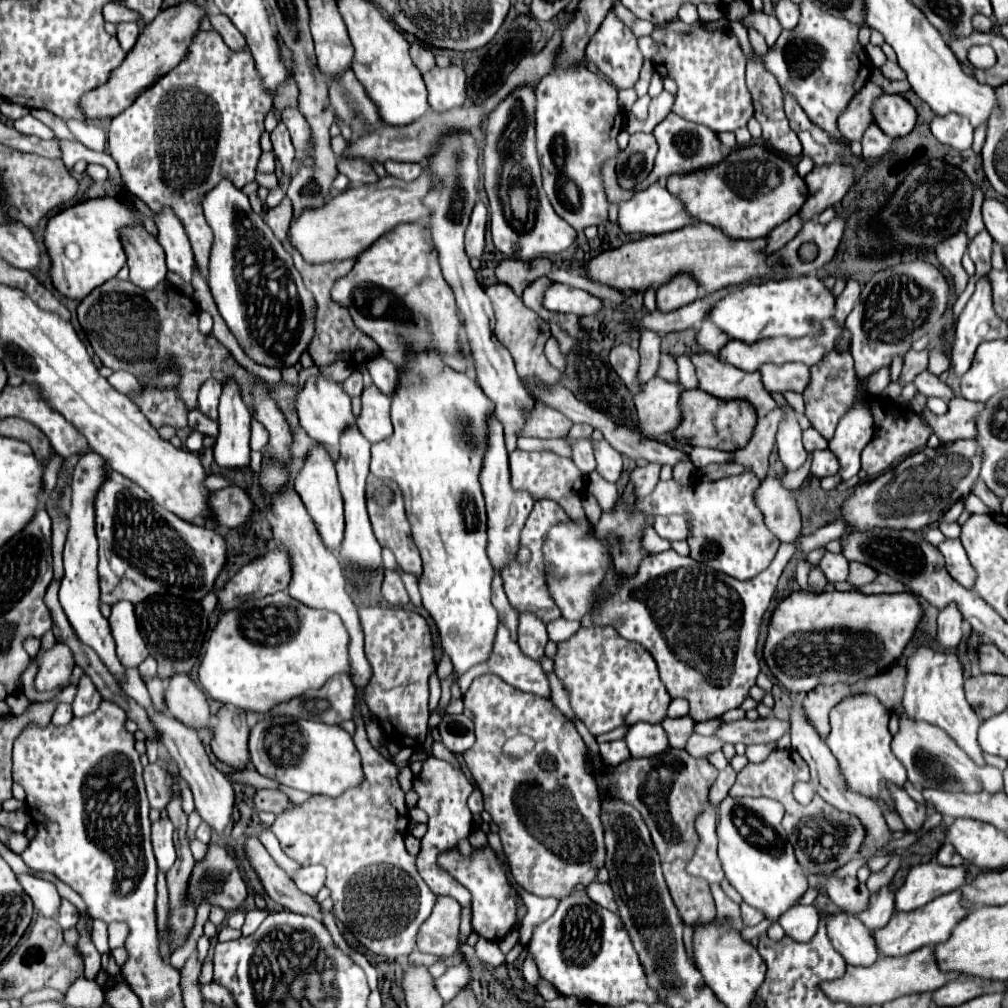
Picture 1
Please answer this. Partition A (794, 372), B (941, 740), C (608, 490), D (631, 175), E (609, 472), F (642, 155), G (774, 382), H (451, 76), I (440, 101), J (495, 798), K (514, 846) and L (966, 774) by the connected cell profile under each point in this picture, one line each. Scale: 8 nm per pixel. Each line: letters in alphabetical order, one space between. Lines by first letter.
A G
B L
C
D F
E
H I
J K

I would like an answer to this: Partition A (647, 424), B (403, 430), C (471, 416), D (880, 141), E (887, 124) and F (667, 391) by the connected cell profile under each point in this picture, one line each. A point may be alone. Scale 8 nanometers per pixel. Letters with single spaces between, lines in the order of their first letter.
A F
B C
D
E

